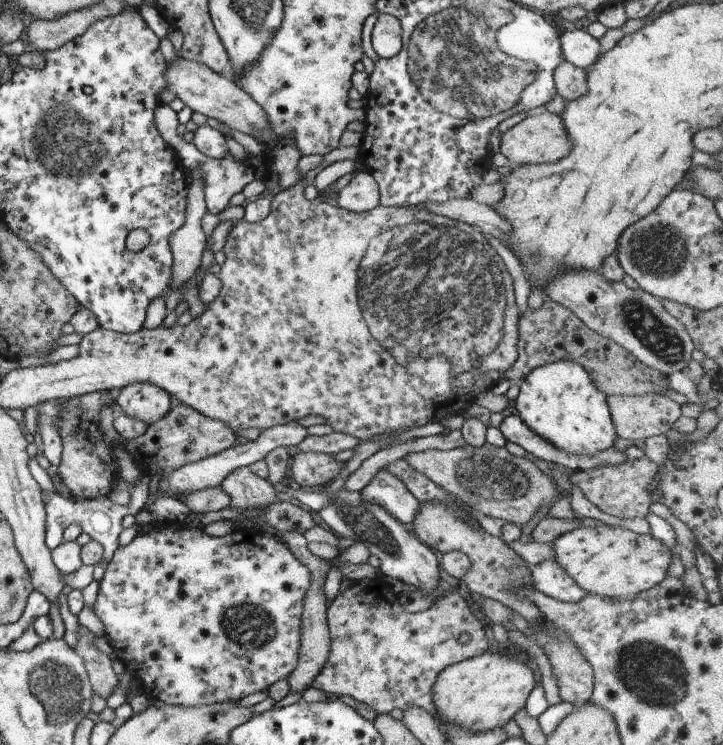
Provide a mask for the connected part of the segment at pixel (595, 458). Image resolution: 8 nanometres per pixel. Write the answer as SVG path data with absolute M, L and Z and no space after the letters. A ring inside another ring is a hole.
M508 416L500 424L500 431L510 441L520 445L528 453L547 461L549 464L563 466L565 469L588 471L594 469L599 472L601 467L622 465L627 456L616 448L608 448L594 455L572 455L559 450L555 445L536 435L519 416Z

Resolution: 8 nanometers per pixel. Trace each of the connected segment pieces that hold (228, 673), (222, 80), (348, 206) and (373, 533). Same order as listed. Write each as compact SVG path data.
M154 524L154 529L152 532L146 534L144 528L140 528L138 535L130 544L127 546L119 546L115 551L113 558L109 561L104 574L104 578L99 582L100 589L98 590L98 598L94 606L94 613L102 621L102 624L106 627L105 635L113 648L113 652L117 653L120 659L123 661L126 671L130 673L132 678L135 678L140 691L144 693L149 699L157 699L165 704L171 706L182 706L182 707L198 707L203 705L212 705L219 703L226 703L229 701L239 701L246 696L251 694L256 694L256 692L262 692L262 690L270 689L275 682L279 680L288 679L294 668L298 665L299 651L301 648L302 641L302 620L303 620L303 599L305 598L306 592L311 584L311 575L309 574L309 569L303 566L293 555L292 552L285 546L282 539L264 536L258 529L252 527L237 527L231 534L228 534L222 538L215 538L208 536L204 533L202 529L197 527L188 527L186 524Z
M180 54L178 58L177 62L166 65L167 88L193 112L214 118L232 130L251 137L258 136L266 130L273 130L266 112L242 88L239 88L227 73L217 74L204 64L185 60Z
M365 171L356 172L350 184L337 194L338 205L348 211L364 213L380 205L378 184Z
M343 487L336 492L336 498L332 502L328 502L316 513L336 535L350 538L354 543L360 542L372 555L376 555L382 561L380 569L384 576L418 586L420 591L424 592L434 590L438 586L441 568L434 552L421 543L413 532L407 532L403 524L382 506L366 501L360 491L350 492Z

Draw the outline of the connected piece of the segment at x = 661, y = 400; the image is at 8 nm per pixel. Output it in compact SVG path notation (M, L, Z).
M611 395L607 396L610 417L617 437L639 441L652 436L667 434L681 418L681 406L664 395Z

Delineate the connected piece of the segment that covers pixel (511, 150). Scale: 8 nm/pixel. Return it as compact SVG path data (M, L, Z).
M544 109L532 112L528 118L506 130L500 140L500 153L510 161L511 167L556 162L556 160L564 158L568 152L570 152L570 142L564 132L560 115L551 114Z

